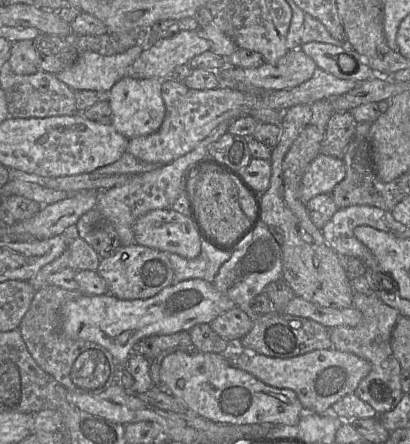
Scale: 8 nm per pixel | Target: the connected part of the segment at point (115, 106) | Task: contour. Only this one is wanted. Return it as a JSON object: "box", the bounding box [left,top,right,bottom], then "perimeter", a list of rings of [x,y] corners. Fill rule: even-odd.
{"box":[109,77,165,137],"perimeter":[[[123,77],[109,90],[112,126],[126,137],[146,136],[159,130],[165,117],[165,104],[161,95],[162,80]]]}

